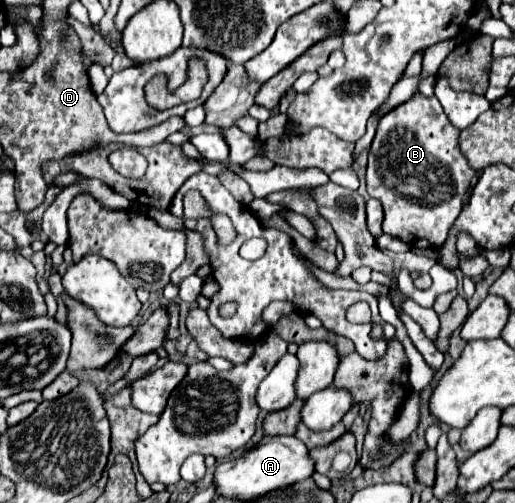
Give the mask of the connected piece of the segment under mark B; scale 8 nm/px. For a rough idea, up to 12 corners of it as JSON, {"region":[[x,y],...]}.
{"region":[[415,91],[381,117],[369,197],[383,233],[445,243],[471,185],[461,131]]}

